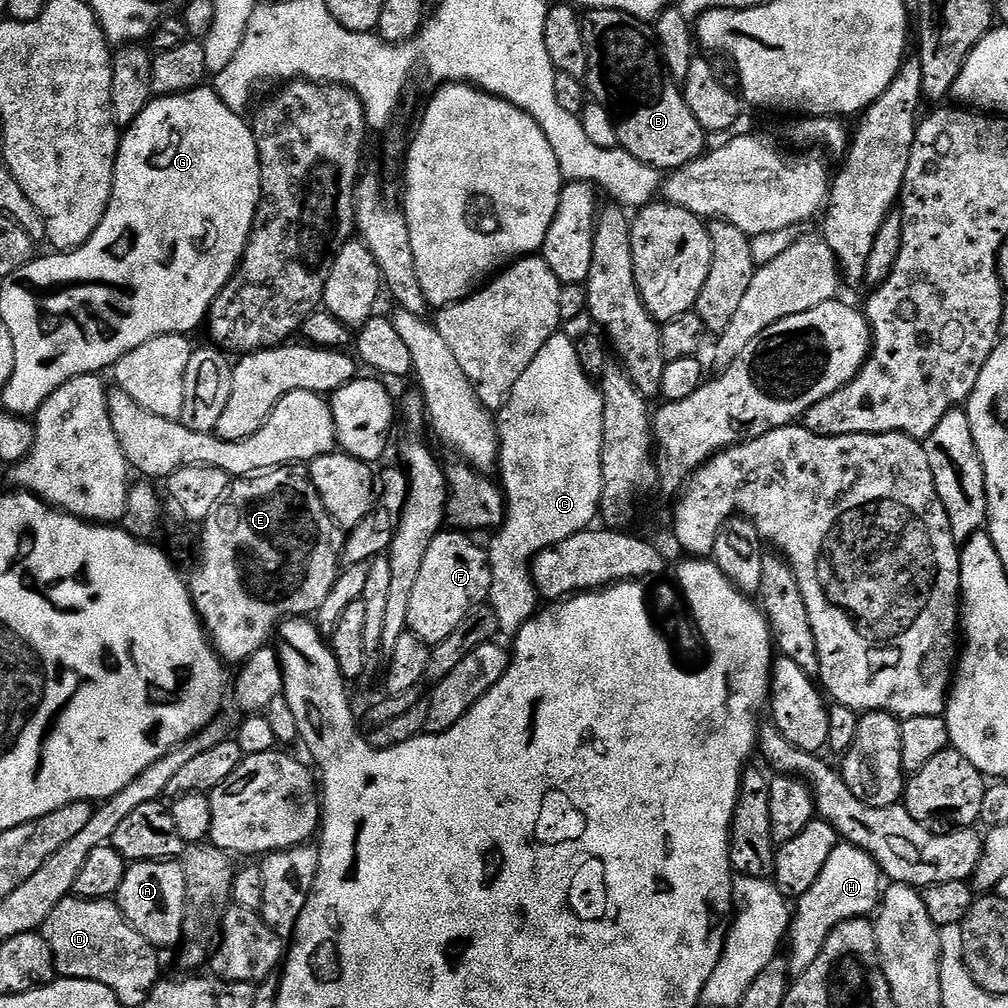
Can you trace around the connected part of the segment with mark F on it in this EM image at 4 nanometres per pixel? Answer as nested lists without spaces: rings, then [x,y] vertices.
[[[441,530],[430,542],[422,570],[418,573],[418,583],[410,597],[410,618],[408,631],[422,638],[429,646],[440,644],[462,623],[462,618],[470,614],[472,608],[485,603],[490,590],[490,566],[488,554],[471,540],[471,535],[460,530]]]

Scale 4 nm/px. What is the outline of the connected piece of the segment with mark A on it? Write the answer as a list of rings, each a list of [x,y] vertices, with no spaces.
[[[138,860],[129,863],[126,878],[122,878],[122,886],[116,891],[115,901],[120,905],[122,914],[157,950],[175,949],[184,939],[184,919],[186,918],[186,874],[176,860]]]

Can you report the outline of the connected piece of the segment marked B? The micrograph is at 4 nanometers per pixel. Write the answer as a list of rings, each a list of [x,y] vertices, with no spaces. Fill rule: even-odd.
[[[600,8],[591,9],[583,17],[583,22],[584,41],[588,51],[586,88],[595,103],[612,113],[616,121],[619,147],[634,154],[638,162],[646,162],[661,170],[685,168],[690,162],[705,155],[704,127],[698,118],[694,118],[694,114],[690,114],[690,106],[686,106],[681,85],[668,73],[668,67],[660,54],[660,44],[656,40],[655,27],[649,21],[639,20],[625,12]]]

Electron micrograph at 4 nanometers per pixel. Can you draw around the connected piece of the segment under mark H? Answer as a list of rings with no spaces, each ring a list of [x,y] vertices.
[[[847,842],[837,843],[834,854],[830,854],[826,866],[822,866],[822,874],[818,874],[818,882],[806,890],[794,904],[794,915],[790,925],[790,944],[792,940],[792,953],[787,953],[786,959],[793,977],[801,976],[810,966],[814,966],[814,958],[826,946],[830,934],[839,924],[847,920],[858,920],[868,918],[877,911],[878,905],[882,899],[882,873],[878,862],[866,850]]]

